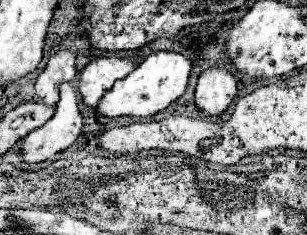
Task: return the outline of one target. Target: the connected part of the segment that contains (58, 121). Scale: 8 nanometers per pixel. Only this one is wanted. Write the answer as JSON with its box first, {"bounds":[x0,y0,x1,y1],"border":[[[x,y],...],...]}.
{"bounds":[22,83,82,165],"border":[[[64,83],[54,117],[22,141],[22,161],[30,165],[48,161],[52,155],[68,149],[78,139],[80,131],[82,115],[78,111],[78,93],[74,83]]]}

